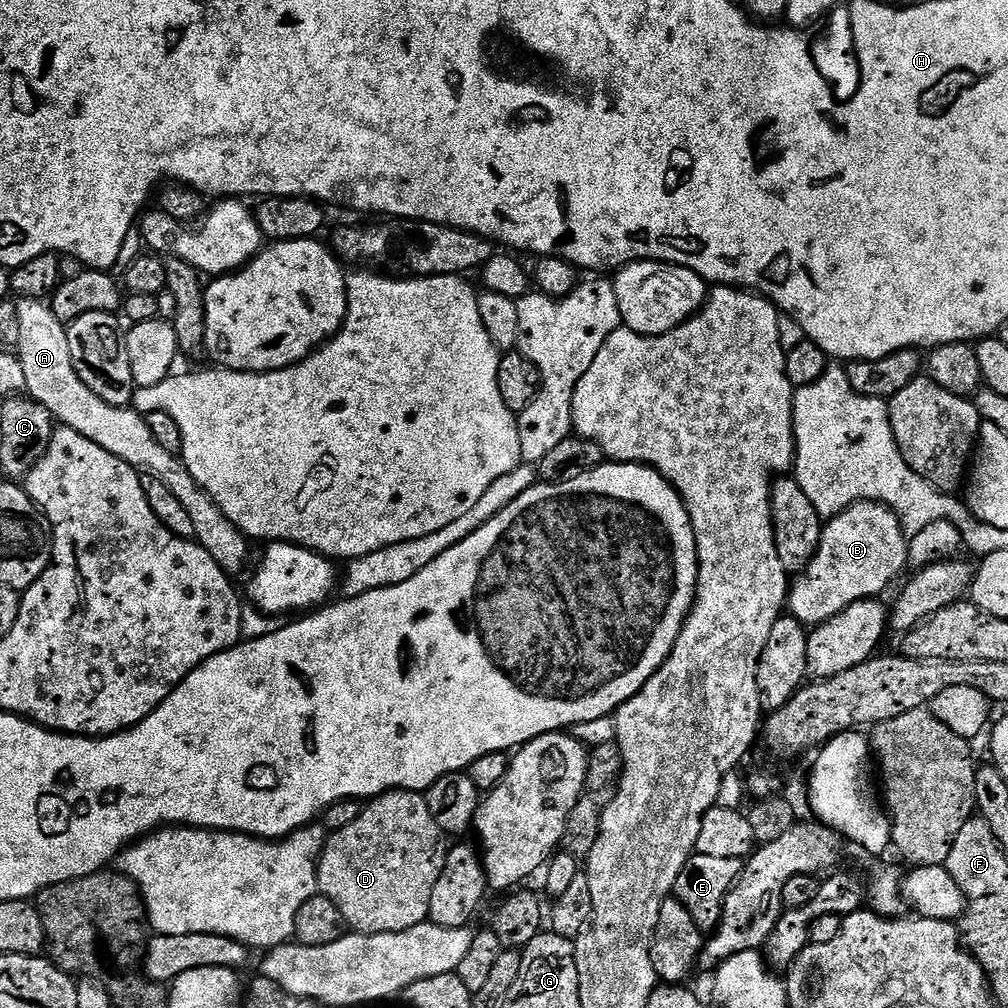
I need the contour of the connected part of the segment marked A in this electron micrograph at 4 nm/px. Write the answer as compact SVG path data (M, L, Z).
M20 300L18 303L18 327L20 342L18 355L22 362L22 370L26 373L26 392L36 400L52 416L57 425L78 430L82 438L90 438L90 442L98 442L102 450L114 454L114 458L122 458L131 468L141 474L162 478L166 486L174 493L174 498L182 502L188 516L194 521L195 541L208 551L210 558L222 566L229 574L240 572L244 568L244 559L248 556L250 541L228 521L226 514L218 510L218 506L194 482L190 470L186 470L180 456L170 454L154 438L147 419L135 408L129 406L119 408L110 406L110 402L102 402L82 378L78 378L78 370L74 370L74 362L70 358L70 342L66 324L59 320L51 307L42 300Z

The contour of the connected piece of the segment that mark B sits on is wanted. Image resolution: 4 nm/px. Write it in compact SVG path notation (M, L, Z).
M873 500L852 504L845 512L838 513L825 523L814 558L807 568L791 581L787 611L799 624L815 626L825 624L830 618L842 614L842 610L854 606L854 602L883 597L883 592L903 574L904 568L909 567L908 542L909 537L905 536L898 518L886 505L876 504Z

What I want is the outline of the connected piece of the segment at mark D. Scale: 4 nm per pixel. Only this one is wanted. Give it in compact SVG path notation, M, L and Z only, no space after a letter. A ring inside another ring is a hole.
M397 788L395 792L383 792L381 796L373 796L361 807L358 818L354 818L354 822L350 822L350 826L342 826L342 830L331 833L325 839L320 862L316 866L316 883L319 895L330 898L330 902L334 902L334 906L338 906L345 925L353 933L362 935L393 934L394 931L408 930L411 927L418 926L419 923L428 920L430 894L434 894L434 885L438 883L438 878L442 878L442 870L444 869L449 849L449 845L447 843L444 844L444 840L446 841L445 832L440 829L438 822L434 822L434 817L430 815L427 795L419 792L407 792Z

